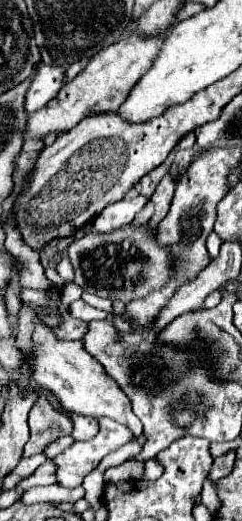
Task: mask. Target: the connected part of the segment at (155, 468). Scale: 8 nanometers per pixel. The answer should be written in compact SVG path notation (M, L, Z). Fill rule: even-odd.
M156 457L146 461L142 479L156 480L164 473L164 467L157 461Z

